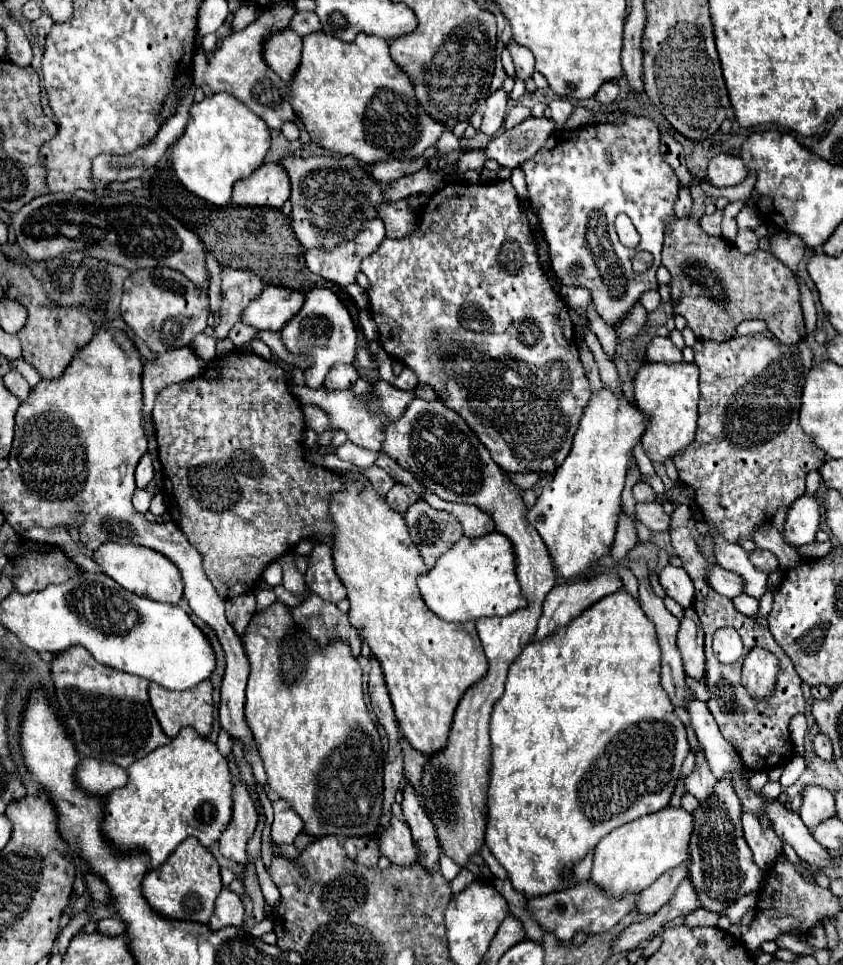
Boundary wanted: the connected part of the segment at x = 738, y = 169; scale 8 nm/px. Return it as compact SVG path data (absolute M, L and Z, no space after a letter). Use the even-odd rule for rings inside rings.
M720 153L708 163L708 181L716 187L732 187L746 179L748 167L740 157Z

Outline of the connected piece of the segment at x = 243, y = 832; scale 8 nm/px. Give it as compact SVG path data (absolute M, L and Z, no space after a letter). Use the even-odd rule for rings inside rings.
M232 779L232 819L228 827L220 835L220 853L236 863L246 861L246 843L252 837L258 821L258 813L254 807L254 801L250 799L248 789L238 781Z

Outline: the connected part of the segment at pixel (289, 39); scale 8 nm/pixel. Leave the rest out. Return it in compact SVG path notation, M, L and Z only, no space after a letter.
M280 31L280 35L272 35L272 39L268 39L268 43L264 47L264 59L266 59L266 63L284 81L290 81L296 75L296 69L300 65L300 57L302 57L302 37L296 35L294 31Z

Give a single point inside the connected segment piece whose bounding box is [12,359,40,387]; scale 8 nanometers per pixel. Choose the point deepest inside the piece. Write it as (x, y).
(30, 374)

